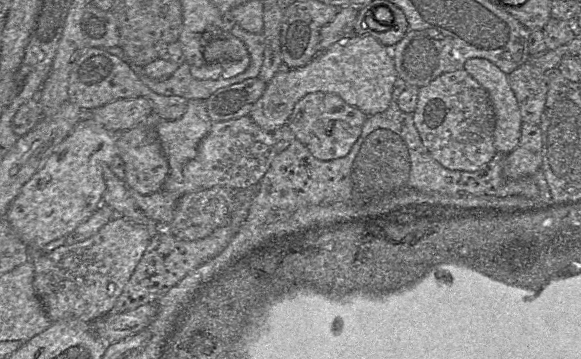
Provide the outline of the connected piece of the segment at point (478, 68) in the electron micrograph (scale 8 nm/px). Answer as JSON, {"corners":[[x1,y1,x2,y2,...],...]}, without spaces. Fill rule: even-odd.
{"corners":[[485,58,468,59,463,69,487,91,495,114,494,146,507,155,517,147,523,124,508,75]]}

